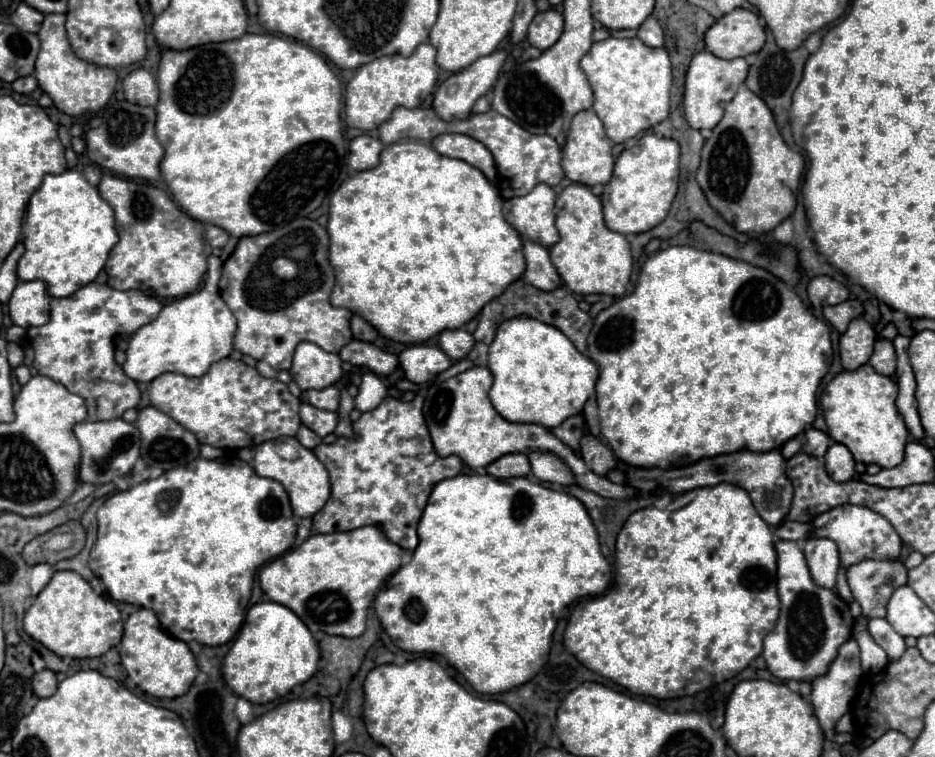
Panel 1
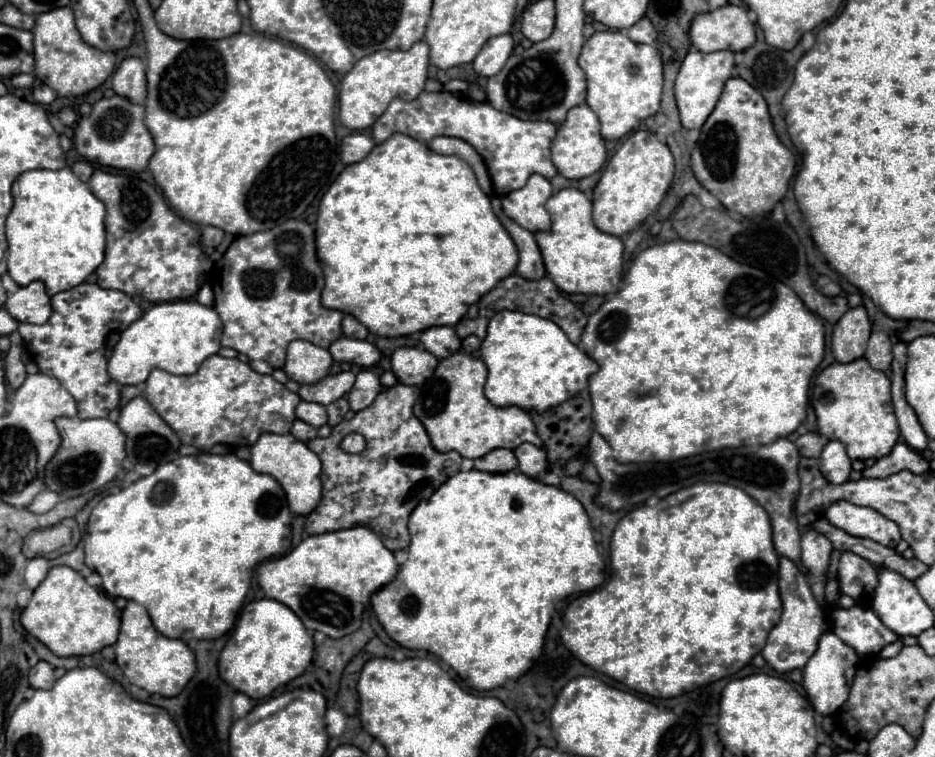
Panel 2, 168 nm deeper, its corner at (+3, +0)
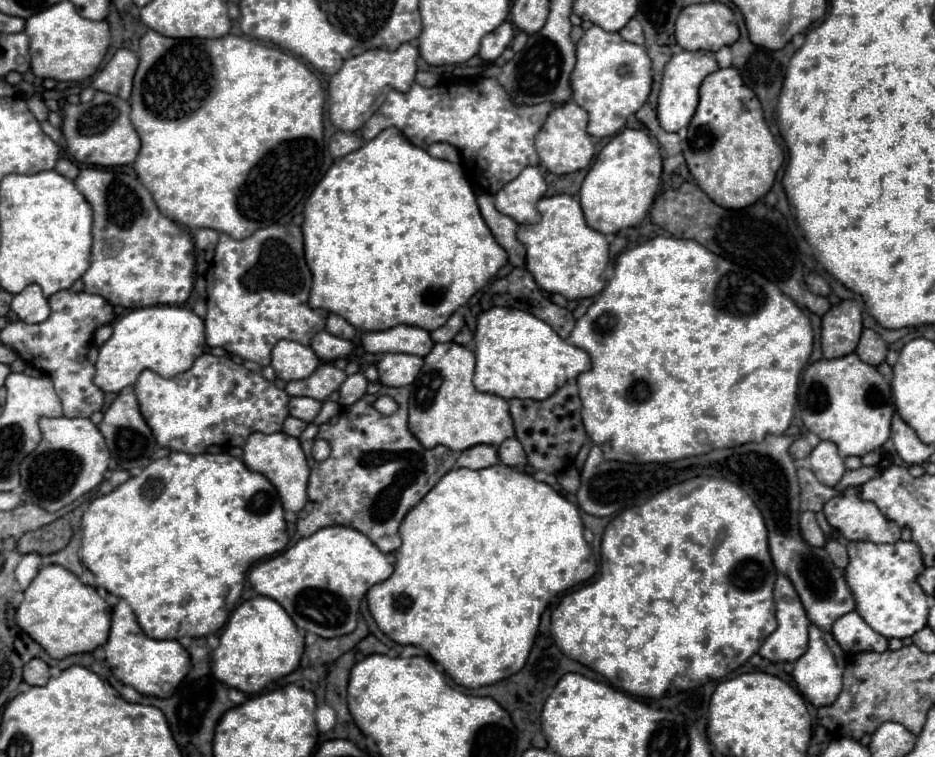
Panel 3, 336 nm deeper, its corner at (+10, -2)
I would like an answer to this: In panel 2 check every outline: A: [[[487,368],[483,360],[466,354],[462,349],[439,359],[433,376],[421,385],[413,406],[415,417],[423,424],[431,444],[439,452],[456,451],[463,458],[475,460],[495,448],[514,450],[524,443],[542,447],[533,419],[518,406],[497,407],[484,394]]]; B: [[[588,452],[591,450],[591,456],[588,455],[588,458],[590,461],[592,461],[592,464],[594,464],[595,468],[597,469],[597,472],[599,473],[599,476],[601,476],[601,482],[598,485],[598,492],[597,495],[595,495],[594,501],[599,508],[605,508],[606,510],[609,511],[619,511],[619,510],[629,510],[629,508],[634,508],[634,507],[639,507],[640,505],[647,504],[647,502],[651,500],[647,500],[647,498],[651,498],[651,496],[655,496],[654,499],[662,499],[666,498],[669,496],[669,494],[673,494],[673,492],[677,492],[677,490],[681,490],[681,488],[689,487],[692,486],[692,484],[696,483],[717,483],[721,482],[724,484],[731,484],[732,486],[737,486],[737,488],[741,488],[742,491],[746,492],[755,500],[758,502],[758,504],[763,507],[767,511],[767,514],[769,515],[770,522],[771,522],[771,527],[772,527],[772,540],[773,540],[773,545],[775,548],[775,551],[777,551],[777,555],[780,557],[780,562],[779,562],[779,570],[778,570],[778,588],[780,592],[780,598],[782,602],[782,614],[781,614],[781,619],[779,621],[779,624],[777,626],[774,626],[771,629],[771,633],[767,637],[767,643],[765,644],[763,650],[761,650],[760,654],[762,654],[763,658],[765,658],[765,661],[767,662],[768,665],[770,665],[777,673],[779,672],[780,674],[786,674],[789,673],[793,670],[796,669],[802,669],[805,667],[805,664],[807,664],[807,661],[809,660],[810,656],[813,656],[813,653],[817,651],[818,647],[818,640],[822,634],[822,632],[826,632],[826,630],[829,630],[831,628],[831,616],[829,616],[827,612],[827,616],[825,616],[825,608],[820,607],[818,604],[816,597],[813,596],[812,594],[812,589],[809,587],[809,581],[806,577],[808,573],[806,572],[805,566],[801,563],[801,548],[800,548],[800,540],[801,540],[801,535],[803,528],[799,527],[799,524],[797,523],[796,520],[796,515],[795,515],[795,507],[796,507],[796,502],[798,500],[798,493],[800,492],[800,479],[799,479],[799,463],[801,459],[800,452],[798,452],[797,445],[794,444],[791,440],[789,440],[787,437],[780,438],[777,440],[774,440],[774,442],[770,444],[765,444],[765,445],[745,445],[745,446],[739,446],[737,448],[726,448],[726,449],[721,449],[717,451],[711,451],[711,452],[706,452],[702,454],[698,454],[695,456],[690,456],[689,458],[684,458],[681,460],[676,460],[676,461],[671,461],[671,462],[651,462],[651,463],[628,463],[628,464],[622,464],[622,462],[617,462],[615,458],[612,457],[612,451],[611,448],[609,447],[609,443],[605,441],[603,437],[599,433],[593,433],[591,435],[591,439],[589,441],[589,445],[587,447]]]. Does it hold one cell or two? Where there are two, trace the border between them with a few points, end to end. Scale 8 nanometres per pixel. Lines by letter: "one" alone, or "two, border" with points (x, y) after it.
A: one
B: two, border (780, 557), (787, 556), (806, 574)

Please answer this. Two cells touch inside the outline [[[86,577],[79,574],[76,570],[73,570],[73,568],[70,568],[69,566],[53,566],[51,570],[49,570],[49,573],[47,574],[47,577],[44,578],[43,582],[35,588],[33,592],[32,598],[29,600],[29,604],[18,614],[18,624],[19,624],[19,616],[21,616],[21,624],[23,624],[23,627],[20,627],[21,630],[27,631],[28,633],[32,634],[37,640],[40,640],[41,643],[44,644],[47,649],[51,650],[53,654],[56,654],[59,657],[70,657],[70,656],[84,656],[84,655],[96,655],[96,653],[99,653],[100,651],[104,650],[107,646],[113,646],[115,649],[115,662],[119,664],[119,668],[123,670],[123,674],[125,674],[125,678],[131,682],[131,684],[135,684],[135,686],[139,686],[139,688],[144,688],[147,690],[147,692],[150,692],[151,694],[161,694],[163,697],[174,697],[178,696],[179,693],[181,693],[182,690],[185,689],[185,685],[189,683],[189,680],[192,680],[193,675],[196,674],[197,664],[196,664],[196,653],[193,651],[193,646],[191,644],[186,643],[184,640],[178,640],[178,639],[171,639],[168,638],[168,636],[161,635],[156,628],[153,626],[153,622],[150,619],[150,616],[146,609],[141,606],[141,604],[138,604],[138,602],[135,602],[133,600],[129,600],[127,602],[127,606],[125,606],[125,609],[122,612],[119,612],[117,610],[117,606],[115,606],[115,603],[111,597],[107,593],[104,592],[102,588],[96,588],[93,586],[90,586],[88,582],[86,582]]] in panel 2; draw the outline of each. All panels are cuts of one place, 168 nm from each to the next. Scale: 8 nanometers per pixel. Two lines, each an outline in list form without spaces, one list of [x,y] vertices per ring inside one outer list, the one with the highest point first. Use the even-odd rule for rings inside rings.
[[[67,565],[53,566],[43,582],[35,588],[29,604],[18,614],[18,624],[19,616],[21,616],[21,624],[23,624],[23,627],[20,627],[21,630],[32,634],[59,657],[95,656],[105,647],[112,646],[117,642],[122,612],[117,610],[113,599],[102,588],[90,586],[85,579],[86,577]]]
[[[129,600],[127,606],[122,611],[120,632],[113,648],[115,649],[115,662],[119,664],[119,668],[123,670],[125,678],[131,684],[135,684],[139,688],[144,688],[151,694],[161,694],[163,697],[178,696],[185,689],[185,685],[189,683],[189,680],[192,680],[193,675],[196,674],[196,670],[198,669],[193,646],[184,640],[171,639],[168,636],[161,635],[154,628],[146,609],[133,600]]]

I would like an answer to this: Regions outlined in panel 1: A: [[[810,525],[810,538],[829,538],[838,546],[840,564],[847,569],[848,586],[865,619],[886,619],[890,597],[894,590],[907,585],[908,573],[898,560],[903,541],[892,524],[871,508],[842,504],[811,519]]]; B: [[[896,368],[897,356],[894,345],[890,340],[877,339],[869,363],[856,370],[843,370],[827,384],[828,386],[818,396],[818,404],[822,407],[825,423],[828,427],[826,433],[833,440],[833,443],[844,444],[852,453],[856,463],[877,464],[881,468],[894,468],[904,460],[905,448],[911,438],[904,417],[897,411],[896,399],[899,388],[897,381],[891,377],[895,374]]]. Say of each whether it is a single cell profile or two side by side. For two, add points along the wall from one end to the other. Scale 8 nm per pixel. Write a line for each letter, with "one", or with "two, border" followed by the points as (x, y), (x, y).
A: two, border (897, 560), (869, 558), (846, 568)
B: two, border (868, 363), (879, 373), (890, 377)

